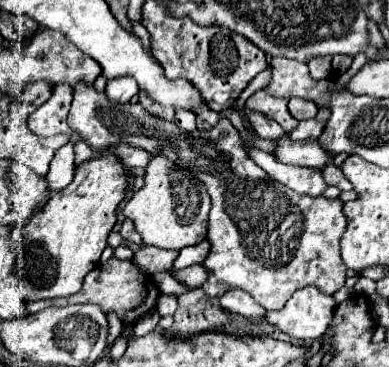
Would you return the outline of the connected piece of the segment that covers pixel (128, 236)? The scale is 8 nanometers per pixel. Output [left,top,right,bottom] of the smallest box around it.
[119,219,141,245]

